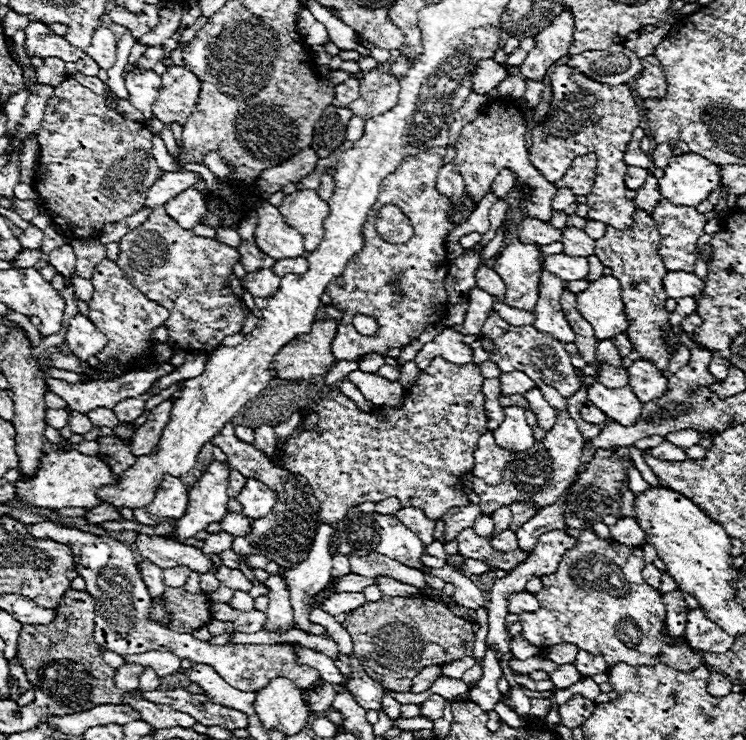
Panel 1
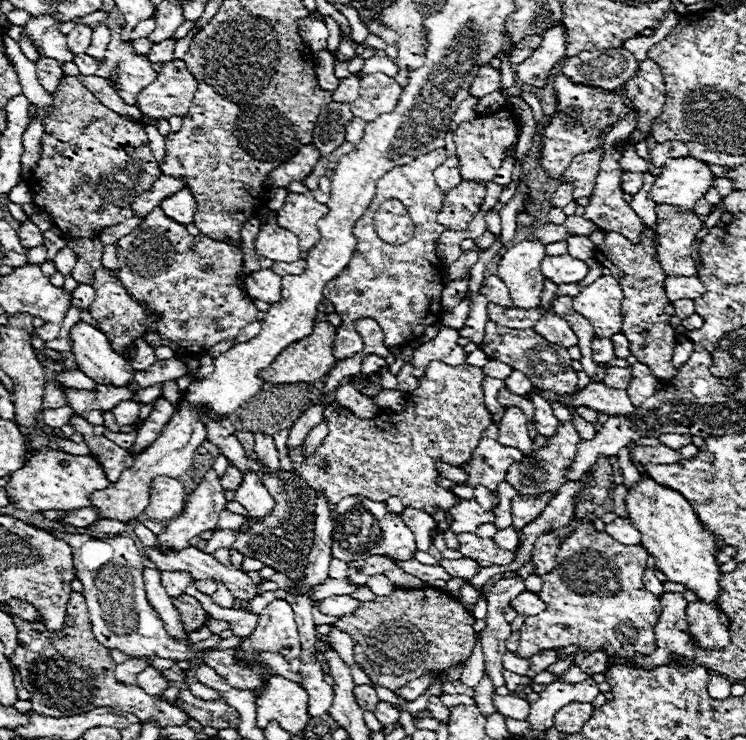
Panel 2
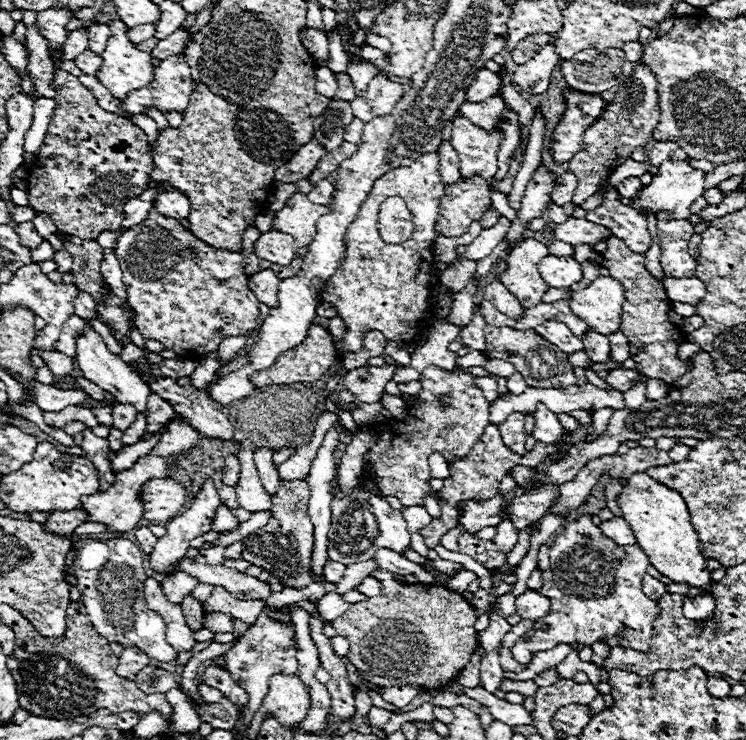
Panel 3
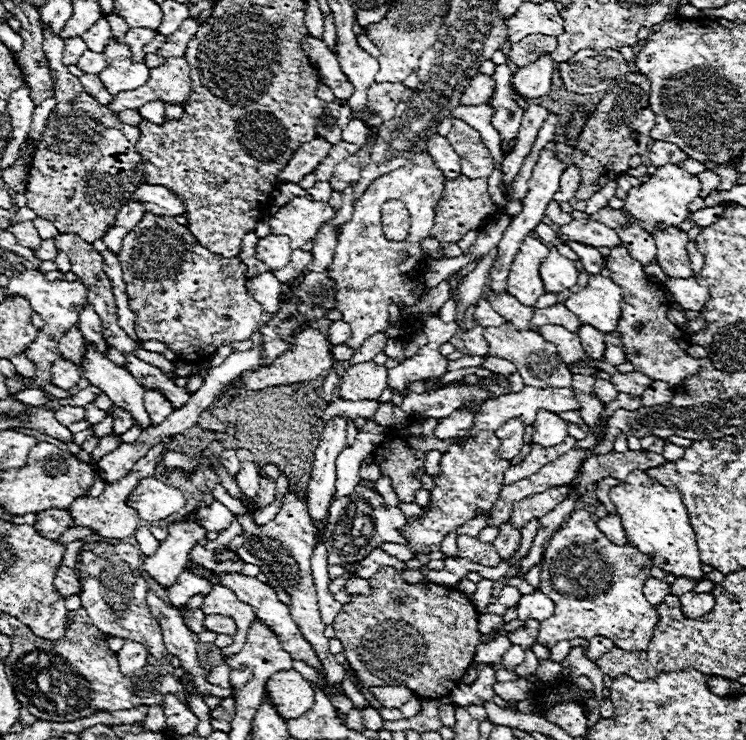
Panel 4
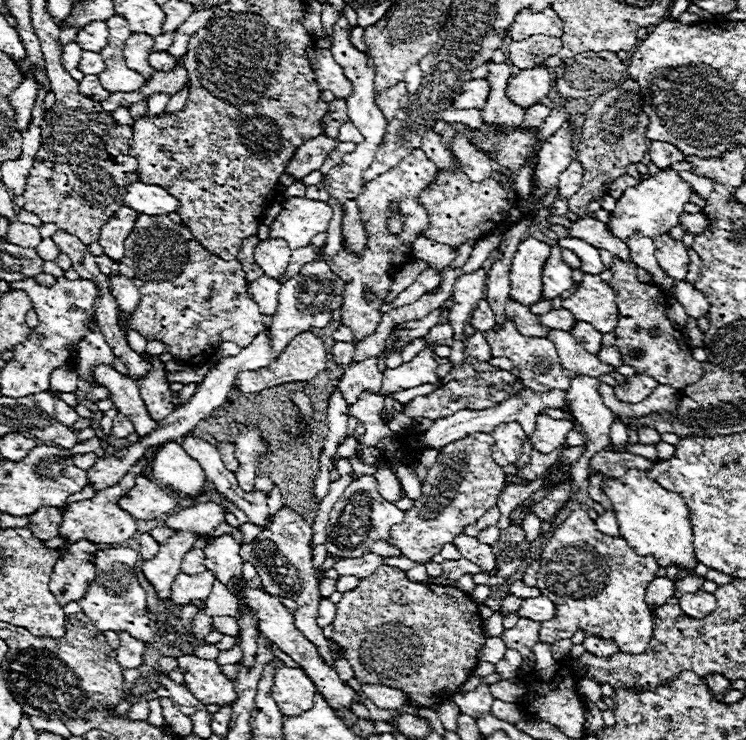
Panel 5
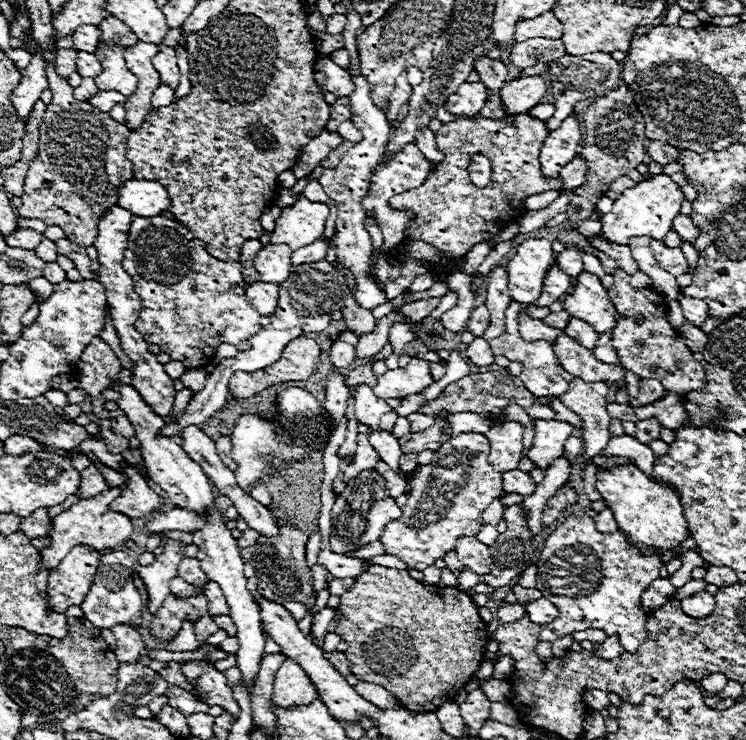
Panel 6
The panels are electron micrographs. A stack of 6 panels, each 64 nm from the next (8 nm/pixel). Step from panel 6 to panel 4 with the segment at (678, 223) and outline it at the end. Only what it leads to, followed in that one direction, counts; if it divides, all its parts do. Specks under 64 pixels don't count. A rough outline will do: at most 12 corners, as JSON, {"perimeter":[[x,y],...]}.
{"perimeter":[[730,202],[702,208],[688,218],[706,228],[714,224]]}

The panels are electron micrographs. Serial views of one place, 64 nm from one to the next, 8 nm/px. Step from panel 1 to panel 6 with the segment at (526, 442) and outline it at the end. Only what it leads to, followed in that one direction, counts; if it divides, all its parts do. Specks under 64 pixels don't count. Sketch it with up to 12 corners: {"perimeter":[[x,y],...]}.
{"perimeter":[[506,422],[485,436],[494,470],[518,468],[523,450],[523,427]]}

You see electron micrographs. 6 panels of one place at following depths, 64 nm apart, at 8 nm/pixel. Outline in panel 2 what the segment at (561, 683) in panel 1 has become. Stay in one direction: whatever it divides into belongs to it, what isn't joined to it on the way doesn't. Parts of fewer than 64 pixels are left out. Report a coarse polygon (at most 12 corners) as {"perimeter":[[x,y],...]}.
{"perimeter":[[570,666],[564,674],[556,675],[558,682],[578,684],[588,676],[578,668]]}

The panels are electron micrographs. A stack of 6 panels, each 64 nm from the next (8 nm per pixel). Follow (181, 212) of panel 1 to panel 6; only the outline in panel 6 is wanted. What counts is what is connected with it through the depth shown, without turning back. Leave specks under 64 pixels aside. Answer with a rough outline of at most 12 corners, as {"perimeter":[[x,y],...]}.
{"perimeter":[[158,182],[120,184],[118,206],[134,216],[154,216],[170,208]]}

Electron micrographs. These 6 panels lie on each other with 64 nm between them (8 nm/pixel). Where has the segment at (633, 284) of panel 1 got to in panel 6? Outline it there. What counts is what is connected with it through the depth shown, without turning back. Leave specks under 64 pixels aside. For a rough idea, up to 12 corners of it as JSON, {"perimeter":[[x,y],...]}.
{"perimeter":[[616,268],[620,366],[678,394],[704,368],[666,320],[666,300]]}

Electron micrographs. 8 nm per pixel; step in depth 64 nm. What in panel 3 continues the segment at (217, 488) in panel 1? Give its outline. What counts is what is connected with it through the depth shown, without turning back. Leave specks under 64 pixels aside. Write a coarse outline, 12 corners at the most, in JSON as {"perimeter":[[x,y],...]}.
{"perimeter":[[208,478],[158,538],[150,566],[170,574],[222,504]]}

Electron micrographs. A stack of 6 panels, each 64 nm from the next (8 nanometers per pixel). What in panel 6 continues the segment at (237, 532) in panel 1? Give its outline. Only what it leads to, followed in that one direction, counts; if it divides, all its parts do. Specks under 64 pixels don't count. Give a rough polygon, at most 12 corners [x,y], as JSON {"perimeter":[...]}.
{"perimeter":[[182,508],[158,514],[148,522],[150,532],[182,530],[192,534],[206,524]]}

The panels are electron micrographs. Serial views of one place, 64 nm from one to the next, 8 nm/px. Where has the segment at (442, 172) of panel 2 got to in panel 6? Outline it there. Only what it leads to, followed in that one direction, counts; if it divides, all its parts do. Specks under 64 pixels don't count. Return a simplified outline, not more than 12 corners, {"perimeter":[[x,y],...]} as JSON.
{"perimeter":[[430,128],[416,134],[416,144],[432,162],[442,162],[444,154],[436,146]]}

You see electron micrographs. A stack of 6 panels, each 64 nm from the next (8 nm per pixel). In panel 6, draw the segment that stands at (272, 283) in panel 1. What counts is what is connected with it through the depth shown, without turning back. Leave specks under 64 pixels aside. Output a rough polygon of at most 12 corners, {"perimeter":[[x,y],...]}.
{"perimeter":[[258,280],[246,286],[246,298],[262,316],[278,306],[280,286]]}

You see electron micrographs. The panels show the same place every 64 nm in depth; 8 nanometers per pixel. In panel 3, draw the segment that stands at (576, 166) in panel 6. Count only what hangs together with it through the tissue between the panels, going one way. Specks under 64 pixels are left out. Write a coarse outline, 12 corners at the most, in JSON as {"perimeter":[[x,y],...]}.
{"perimeter":[[572,172],[562,174],[552,202],[564,206],[572,202],[578,178]]}

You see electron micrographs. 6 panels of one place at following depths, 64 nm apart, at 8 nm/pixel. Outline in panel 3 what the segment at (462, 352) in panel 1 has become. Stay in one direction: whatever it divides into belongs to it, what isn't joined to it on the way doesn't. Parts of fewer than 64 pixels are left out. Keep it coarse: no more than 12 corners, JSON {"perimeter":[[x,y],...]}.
{"perimeter":[[442,318],[428,326],[428,340],[398,368],[396,382],[418,380],[428,366],[454,370],[458,354],[448,346],[460,328]]}

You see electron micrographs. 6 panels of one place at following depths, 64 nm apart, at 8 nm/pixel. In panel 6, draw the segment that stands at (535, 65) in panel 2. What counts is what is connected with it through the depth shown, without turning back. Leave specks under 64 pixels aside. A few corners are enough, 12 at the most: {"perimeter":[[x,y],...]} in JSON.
{"perimeter":[[542,76],[506,82],[502,104],[510,114],[528,112],[548,92]]}

